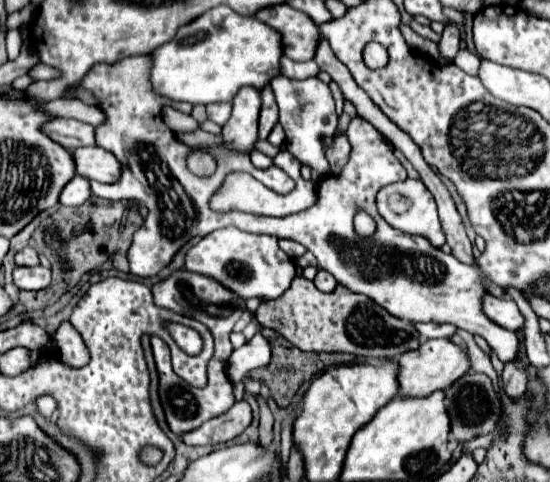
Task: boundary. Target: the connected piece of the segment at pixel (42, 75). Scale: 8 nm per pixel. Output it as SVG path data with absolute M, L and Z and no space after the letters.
M40 63L33 67L28 73L35 81L50 80L60 76L60 72L48 65Z

